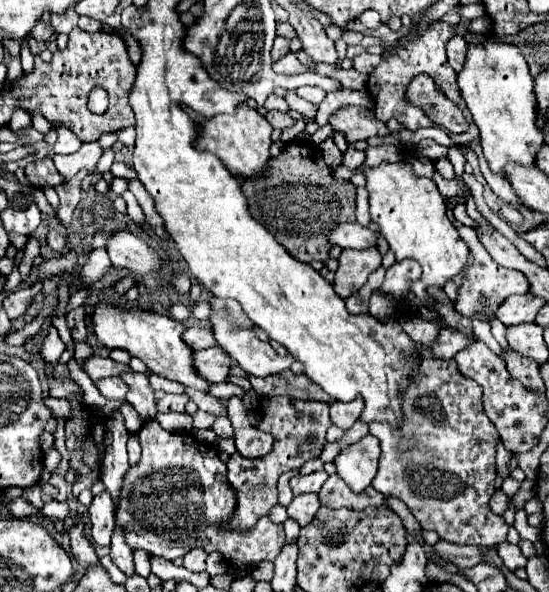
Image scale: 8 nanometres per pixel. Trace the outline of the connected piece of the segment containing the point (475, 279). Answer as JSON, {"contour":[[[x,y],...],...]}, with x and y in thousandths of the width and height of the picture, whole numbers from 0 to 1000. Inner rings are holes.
{"contour":[[[838,383],[834,394],[838,394],[838,400],[852,410],[863,441],[860,441],[860,448],[849,454],[845,478],[842,478],[842,485],[834,488],[834,508],[831,508],[827,515],[834,519],[834,529],[842,529],[842,532],[849,532],[849,535],[856,535],[856,532],[878,525],[878,529],[885,532],[885,542],[889,542],[889,535],[900,532],[903,515],[911,515],[925,498],[936,498],[936,495],[954,498],[954,495],[962,495],[965,478],[962,478],[958,465],[951,465],[947,458],[940,458],[940,454],[922,454],[922,451],[914,451],[914,448],[903,448],[903,441],[900,441],[900,438],[885,427],[885,421],[878,417],[878,410],[874,410],[874,404],[871,404],[871,397],[867,397],[863,387],[856,387],[856,383]]]}

